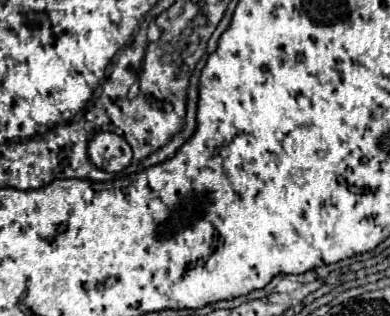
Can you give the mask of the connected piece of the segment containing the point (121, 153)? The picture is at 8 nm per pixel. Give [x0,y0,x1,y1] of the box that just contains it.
[88,132,132,172]

